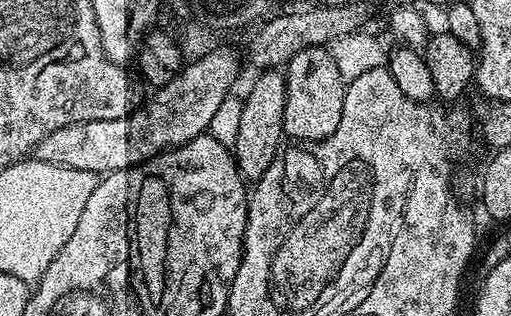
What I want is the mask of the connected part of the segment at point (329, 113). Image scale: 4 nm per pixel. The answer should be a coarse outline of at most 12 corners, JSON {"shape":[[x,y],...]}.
{"shape":[[325,47],[285,64],[283,132],[336,133],[348,80]]}

